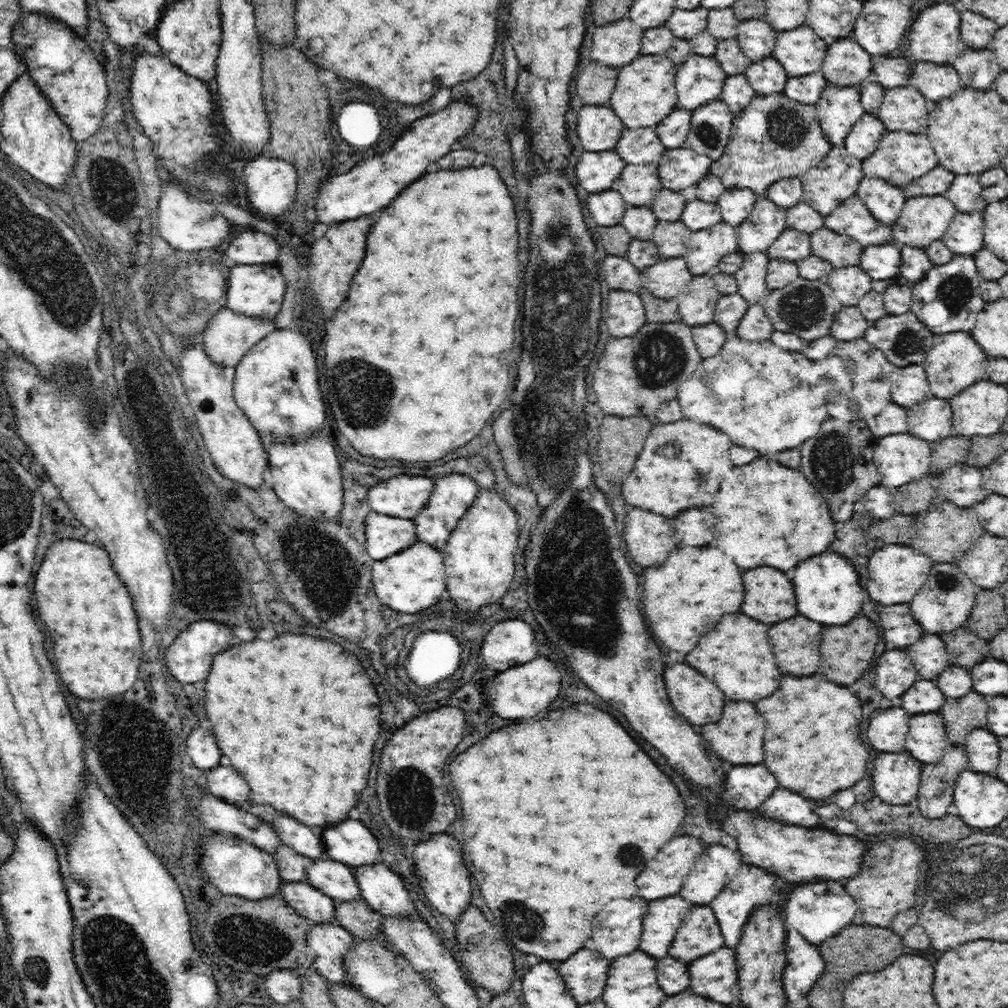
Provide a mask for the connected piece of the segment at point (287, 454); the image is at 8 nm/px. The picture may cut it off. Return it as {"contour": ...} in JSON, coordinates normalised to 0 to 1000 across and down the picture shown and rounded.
{"contour":[[[325,424],[313,428],[309,436],[303,438],[284,438],[282,439],[270,439],[266,449],[266,463],[271,473],[271,486],[276,494],[287,506],[300,510],[300,512],[312,513],[313,515],[334,515],[340,503],[340,474],[335,450],[331,447],[331,440],[327,438]]]}

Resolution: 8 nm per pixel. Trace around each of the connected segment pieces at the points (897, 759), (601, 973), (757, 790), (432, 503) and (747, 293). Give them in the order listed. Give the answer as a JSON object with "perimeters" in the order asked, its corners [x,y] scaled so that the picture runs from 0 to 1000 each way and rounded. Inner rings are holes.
{"perimeters":[[[[899,742],[893,746],[875,746],[867,754],[867,766],[865,766],[865,776],[867,776],[869,788],[884,800],[905,797],[912,786],[914,762],[915,757],[909,754]]],[[[573,942],[554,958],[563,984],[574,997],[596,990],[603,970],[605,952],[591,942]]],[[[758,758],[750,760],[728,760],[721,766],[715,786],[715,797],[719,804],[750,804],[770,784],[770,772]]],[[[448,469],[434,474],[422,504],[410,514],[414,536],[424,538],[435,547],[440,546],[442,540],[444,540],[443,536],[446,529],[453,523],[454,517],[462,510],[462,507],[465,506],[474,487],[476,487],[476,484],[474,484],[472,477],[462,470]]],[[[760,250],[738,251],[736,264],[729,270],[731,290],[743,303],[755,300],[761,292],[760,274],[763,255]]]]}

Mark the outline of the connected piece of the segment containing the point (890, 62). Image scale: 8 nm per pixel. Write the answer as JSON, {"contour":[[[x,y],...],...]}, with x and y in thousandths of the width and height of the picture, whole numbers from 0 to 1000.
{"contour":[[[871,55],[867,60],[866,71],[871,74],[871,82],[879,88],[903,84],[901,81],[906,73],[898,56]]]}

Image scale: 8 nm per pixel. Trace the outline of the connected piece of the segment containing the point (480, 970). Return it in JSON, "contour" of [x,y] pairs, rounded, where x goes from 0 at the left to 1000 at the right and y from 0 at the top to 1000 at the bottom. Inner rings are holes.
{"contour":[[[465,897],[450,917],[461,966],[472,977],[482,980],[489,986],[497,987],[502,984],[506,980],[511,958],[506,938],[502,938],[502,931],[496,925],[492,925],[488,917],[484,917],[476,901],[472,901],[470,897]]]}

